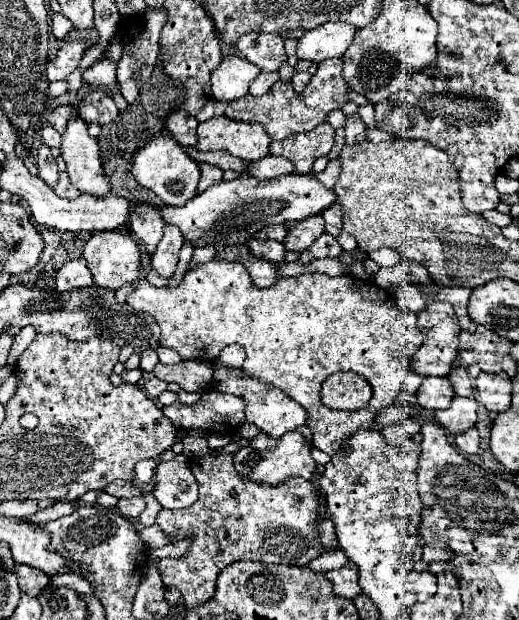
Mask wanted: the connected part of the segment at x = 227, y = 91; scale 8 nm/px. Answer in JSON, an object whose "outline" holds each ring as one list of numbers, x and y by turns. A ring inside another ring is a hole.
{"outline":[[230,56,220,62,220,66,212,72,212,94,216,100,232,102,250,94,250,84,260,74,260,68,252,66,252,62]]}

